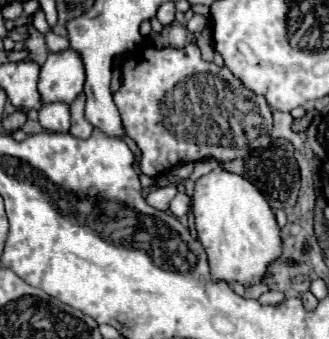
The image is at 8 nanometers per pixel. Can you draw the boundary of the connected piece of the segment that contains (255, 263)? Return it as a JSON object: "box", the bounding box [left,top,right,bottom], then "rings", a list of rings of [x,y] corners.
{"box":[192,170,282,284],"rings":[[[212,170],[196,180],[196,192],[192,202],[192,214],[196,218],[198,240],[206,248],[210,274],[214,280],[260,284],[266,268],[282,254],[280,228],[260,190],[246,178],[228,170]]]}

